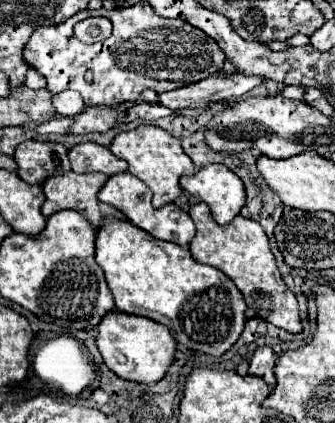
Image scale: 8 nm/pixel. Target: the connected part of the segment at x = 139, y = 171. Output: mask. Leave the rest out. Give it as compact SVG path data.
M139 125L133 131L119 133L113 139L109 149L113 151L115 157L125 159L129 163L131 175L139 177L143 183L149 185L149 189L155 193L153 195L153 207L163 207L163 205L173 203L183 193L179 179L183 175L195 175L195 165L187 157L187 153L183 151L179 139L175 139L167 131L153 127L153 125Z

